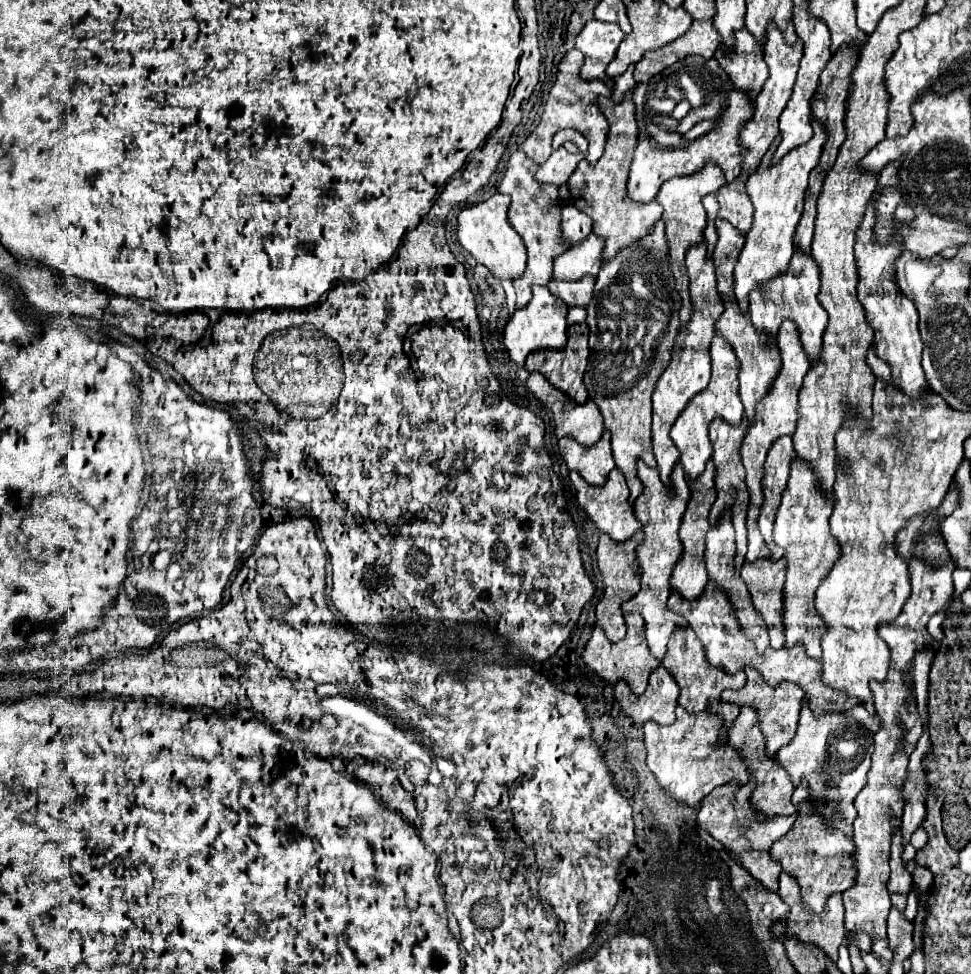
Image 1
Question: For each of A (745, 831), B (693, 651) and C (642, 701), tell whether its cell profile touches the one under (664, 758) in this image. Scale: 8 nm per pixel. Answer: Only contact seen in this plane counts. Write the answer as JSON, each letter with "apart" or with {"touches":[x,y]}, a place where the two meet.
{"A":{"touches":[721,785]},"B":{"touches":[702,710]},"C":{"touches":[659,723]}}

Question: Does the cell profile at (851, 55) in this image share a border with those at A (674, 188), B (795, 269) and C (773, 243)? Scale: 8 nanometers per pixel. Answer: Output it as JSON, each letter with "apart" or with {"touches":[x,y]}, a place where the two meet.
{"A":"apart","B":{"touches":[802,252]},"C":{"touches":[808,178]}}

